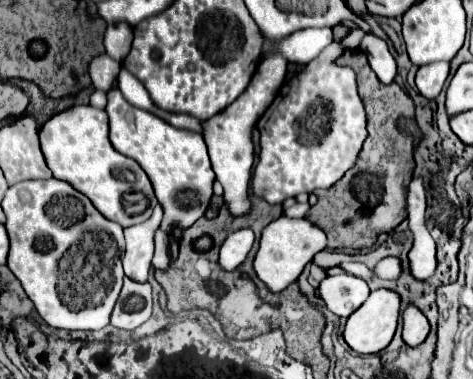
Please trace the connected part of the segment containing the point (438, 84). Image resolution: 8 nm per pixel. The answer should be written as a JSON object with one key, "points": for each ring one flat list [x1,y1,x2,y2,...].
{"points":[[432,62,418,68,416,86,424,98,434,98,440,94,450,72,450,62]]}

